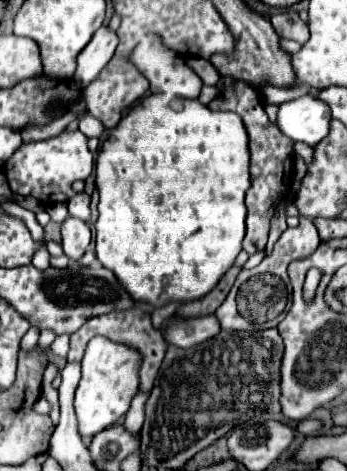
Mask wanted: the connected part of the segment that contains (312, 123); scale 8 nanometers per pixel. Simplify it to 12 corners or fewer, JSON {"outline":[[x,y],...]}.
{"outline":[[314,96],[280,104],[284,136],[314,148],[328,134],[330,108]]}

